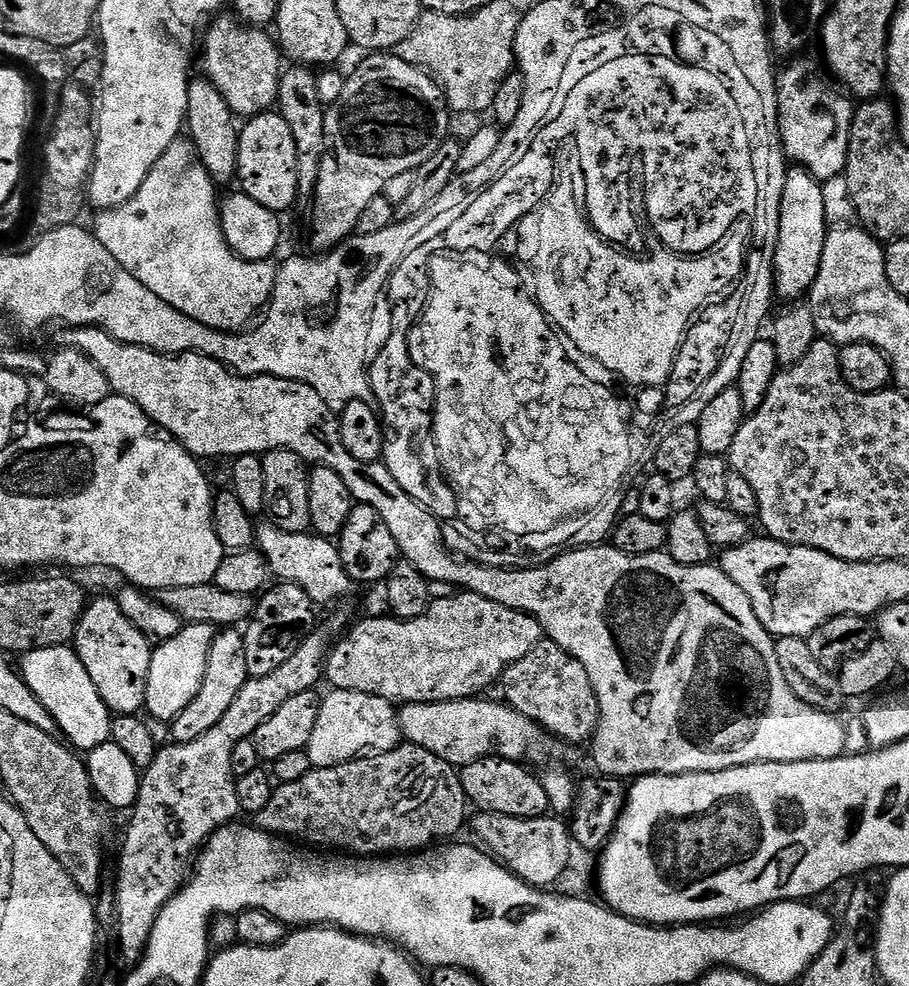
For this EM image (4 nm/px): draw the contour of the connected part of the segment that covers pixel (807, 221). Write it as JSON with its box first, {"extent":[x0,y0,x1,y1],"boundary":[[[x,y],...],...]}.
{"extent":[771,168,830,302],"boundary":[[[804,168],[787,169],[782,186],[780,229],[772,259],[771,279],[776,280],[776,292],[784,302],[796,302],[814,286],[822,262],[822,250],[830,231],[830,221],[822,206],[821,181],[816,180]]]}

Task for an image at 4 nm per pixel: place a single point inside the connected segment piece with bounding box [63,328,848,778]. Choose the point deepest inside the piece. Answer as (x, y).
(686, 678)

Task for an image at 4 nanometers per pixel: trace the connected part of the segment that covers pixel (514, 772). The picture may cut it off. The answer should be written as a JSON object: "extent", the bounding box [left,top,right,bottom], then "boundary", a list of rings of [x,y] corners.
{"extent":[459,756,549,818],"boundary":[[[487,756],[463,765],[459,769],[460,781],[464,787],[469,805],[481,812],[506,814],[514,818],[534,818],[549,811],[548,795],[544,781],[535,776],[523,763],[514,760],[503,760],[501,756]]]}

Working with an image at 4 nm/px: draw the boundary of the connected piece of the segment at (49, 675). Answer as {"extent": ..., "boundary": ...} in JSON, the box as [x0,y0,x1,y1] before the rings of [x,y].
{"extent":[18,645,113,752],"boundary":[[[69,645],[44,647],[42,650],[23,653],[18,670],[30,690],[58,722],[61,735],[80,752],[89,752],[111,741],[113,713],[103,702],[97,687],[91,681],[75,649]]]}

